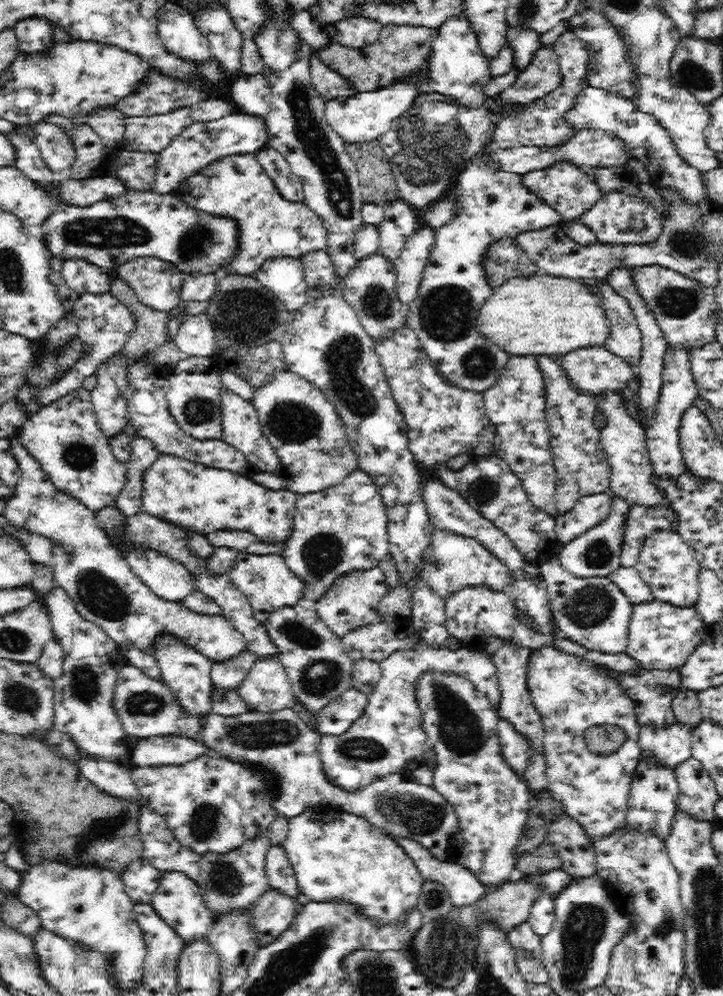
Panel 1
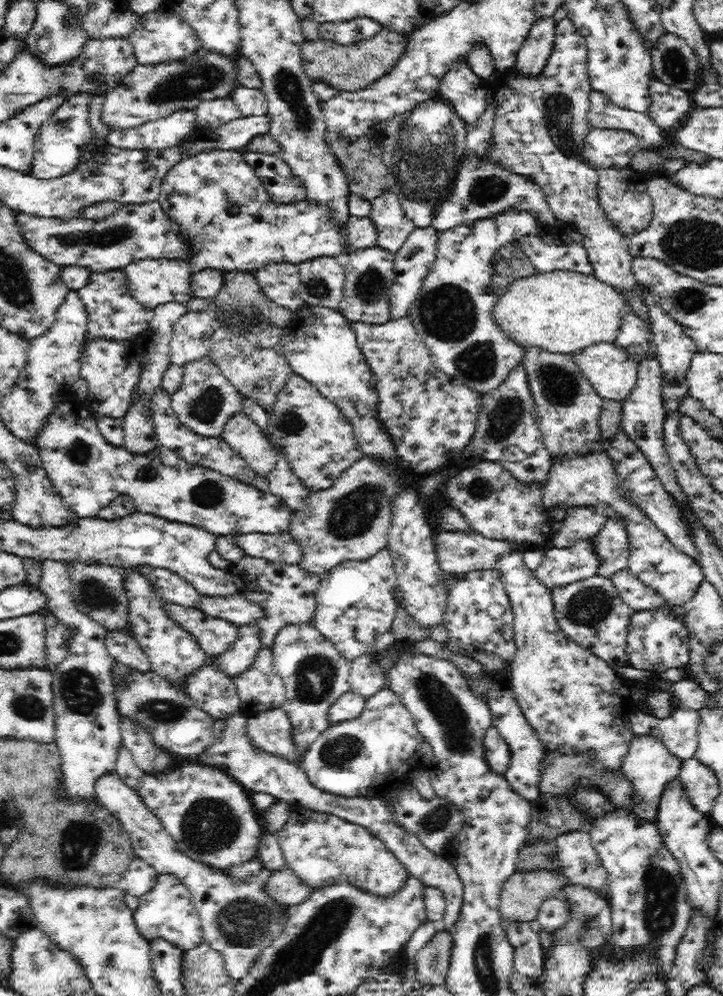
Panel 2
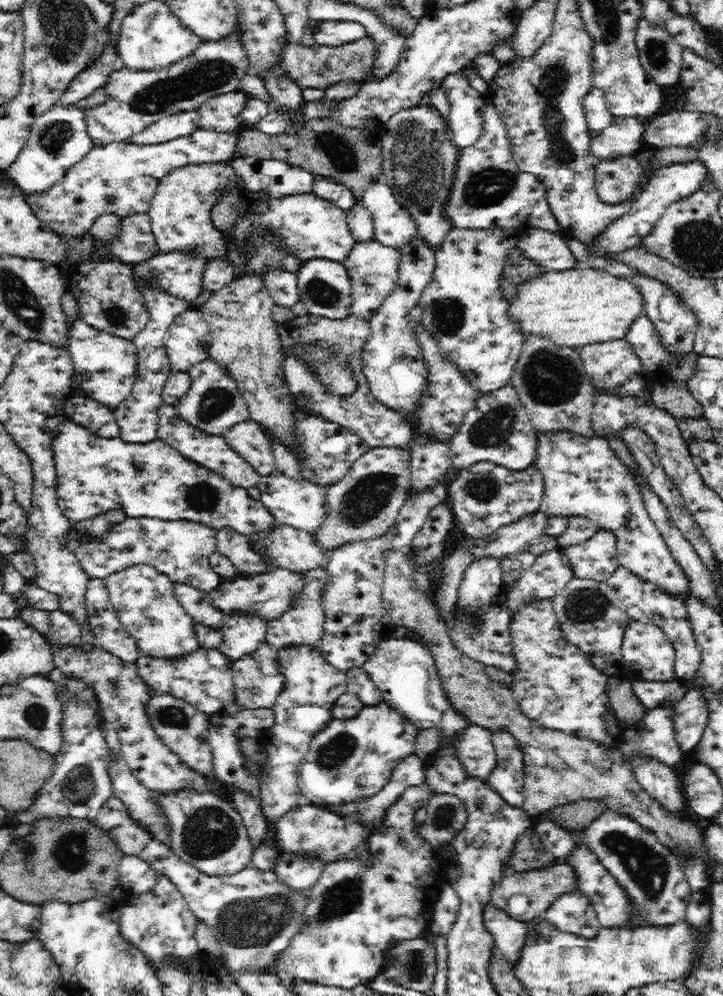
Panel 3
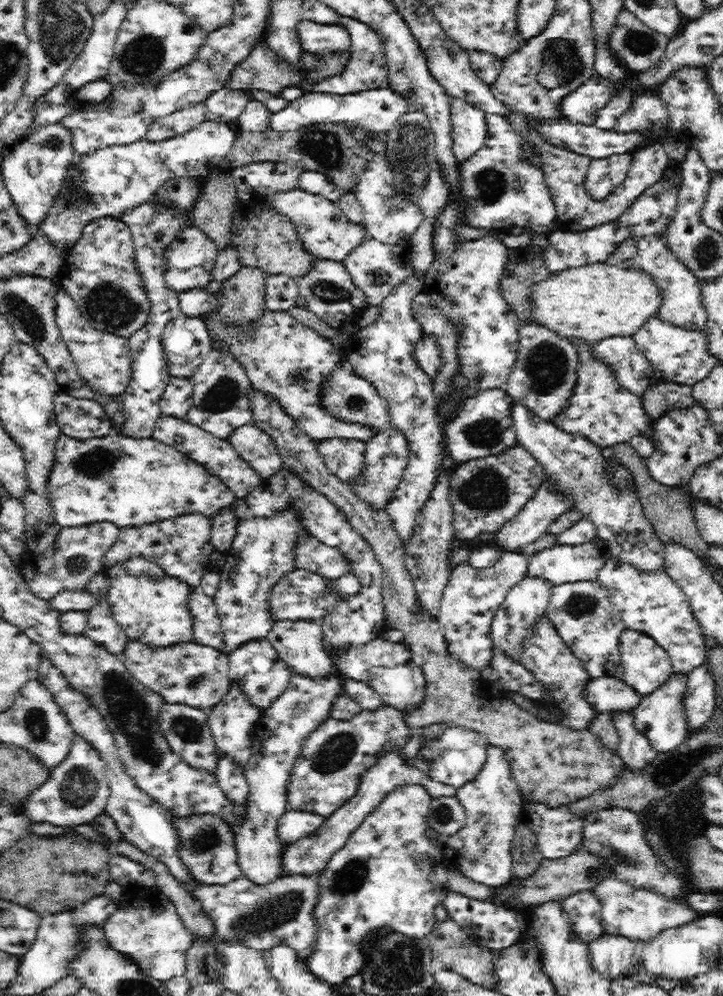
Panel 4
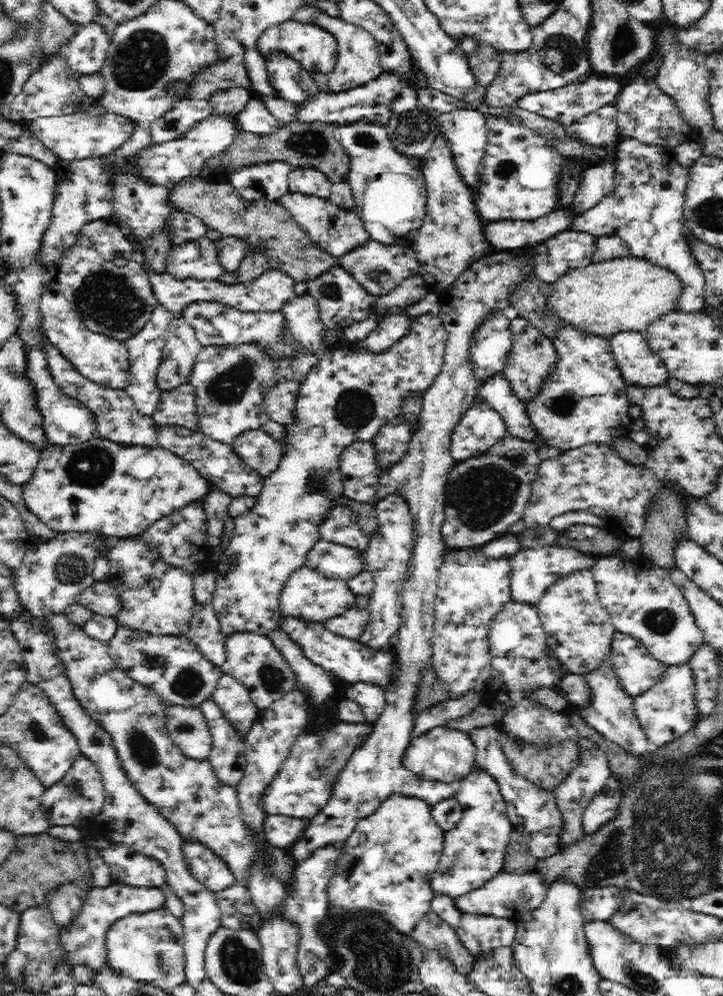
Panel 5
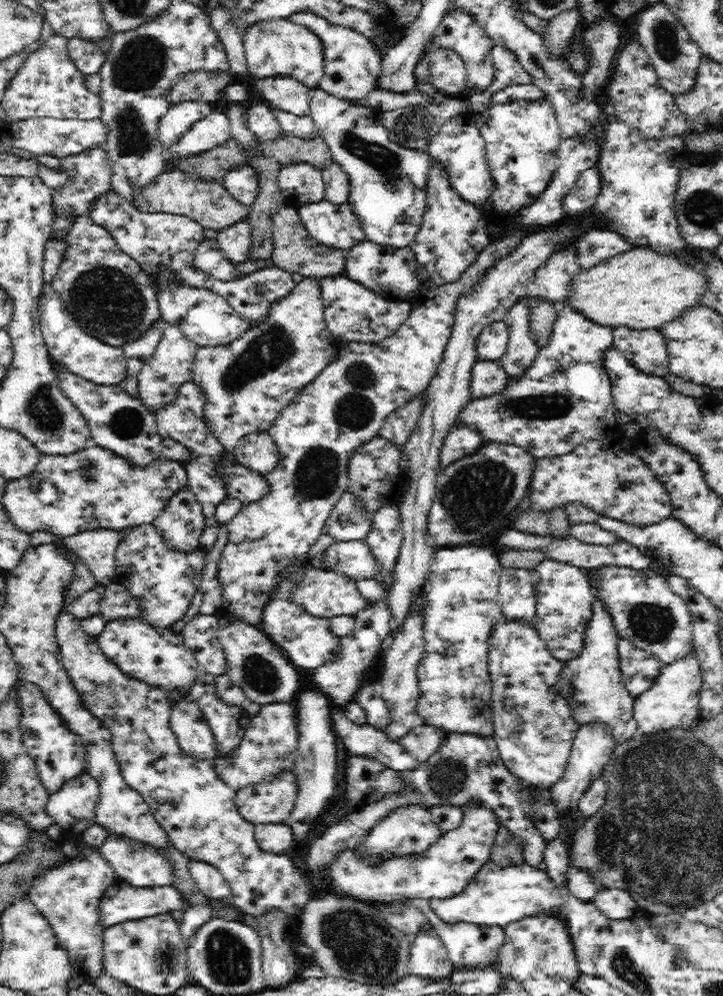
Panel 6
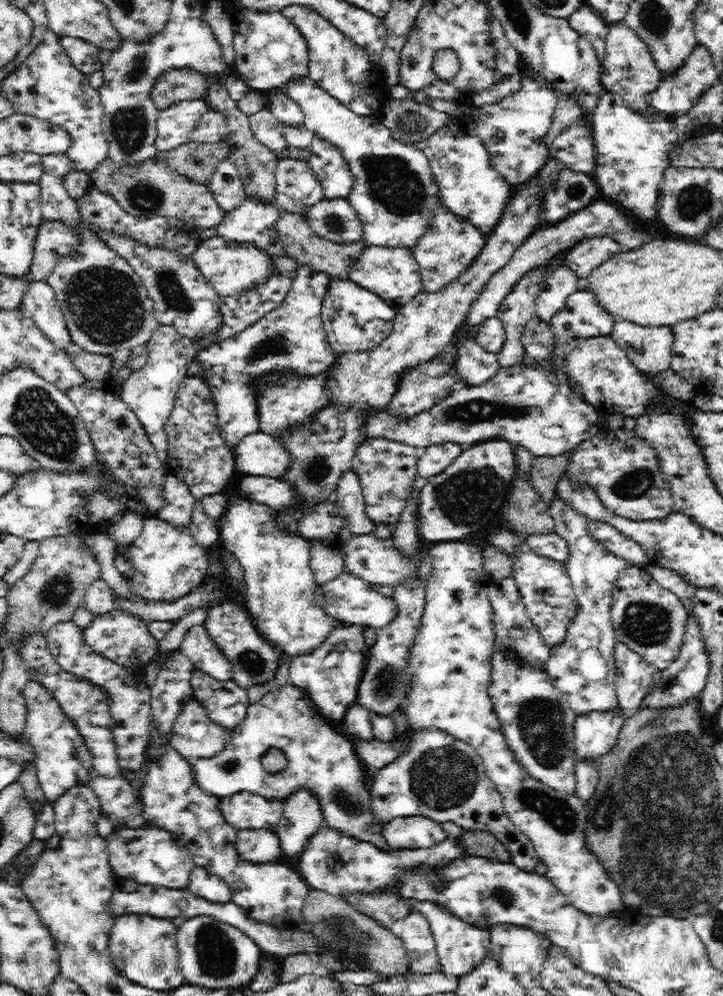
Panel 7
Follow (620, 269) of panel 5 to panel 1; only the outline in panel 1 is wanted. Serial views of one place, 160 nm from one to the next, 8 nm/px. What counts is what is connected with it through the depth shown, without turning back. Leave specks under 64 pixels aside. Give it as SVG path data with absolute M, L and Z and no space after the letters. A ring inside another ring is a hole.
M546 273L532 274L530 277L514 277L500 286L493 287L491 294L482 303L475 319L475 328L492 345L506 351L510 356L550 356L559 357L579 349L603 346L610 334L610 323L599 304L598 296L591 292L589 284L581 279L555 277Z

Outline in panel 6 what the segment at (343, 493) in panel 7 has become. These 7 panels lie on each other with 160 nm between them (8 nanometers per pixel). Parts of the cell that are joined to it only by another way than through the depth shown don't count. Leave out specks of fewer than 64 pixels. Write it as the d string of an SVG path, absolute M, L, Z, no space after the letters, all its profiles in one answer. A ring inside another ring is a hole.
M345 493L334 505L324 532L335 541L365 540L370 532L372 513L354 494Z

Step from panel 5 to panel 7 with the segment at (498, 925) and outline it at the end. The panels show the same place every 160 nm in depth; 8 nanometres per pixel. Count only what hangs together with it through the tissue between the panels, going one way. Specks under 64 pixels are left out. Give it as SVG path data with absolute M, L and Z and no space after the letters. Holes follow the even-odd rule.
M414 902L414 904L424 904L424 917L430 923L430 930L433 931L437 944L438 957L441 962L440 972L444 975L462 976L476 970L485 961L485 956L490 954L489 929L482 929L464 922L458 916L432 902Z

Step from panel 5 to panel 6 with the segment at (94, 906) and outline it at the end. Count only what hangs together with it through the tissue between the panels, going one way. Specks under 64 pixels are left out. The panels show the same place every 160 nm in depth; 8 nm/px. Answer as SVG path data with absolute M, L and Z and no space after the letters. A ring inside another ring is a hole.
M117 881L104 897L100 904L100 923L104 928L127 920L171 914L184 906L184 899L173 884L144 888Z

